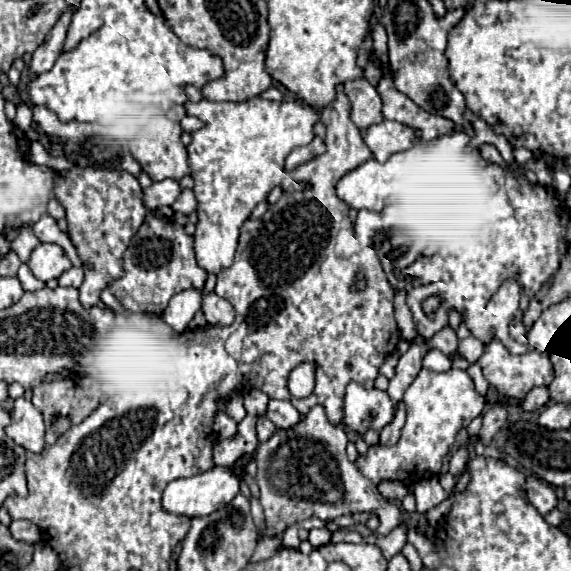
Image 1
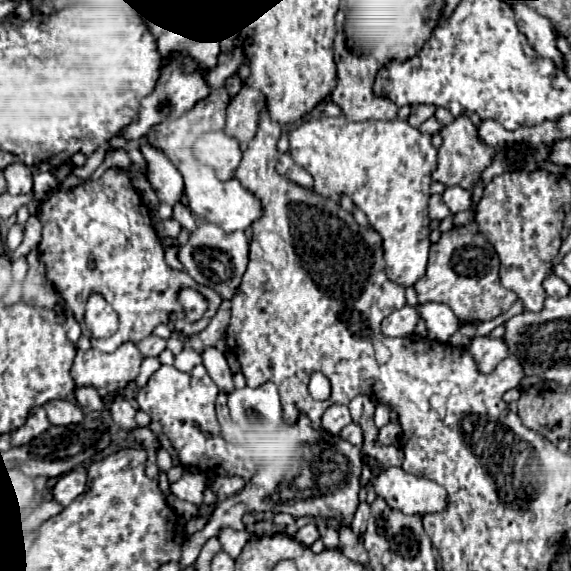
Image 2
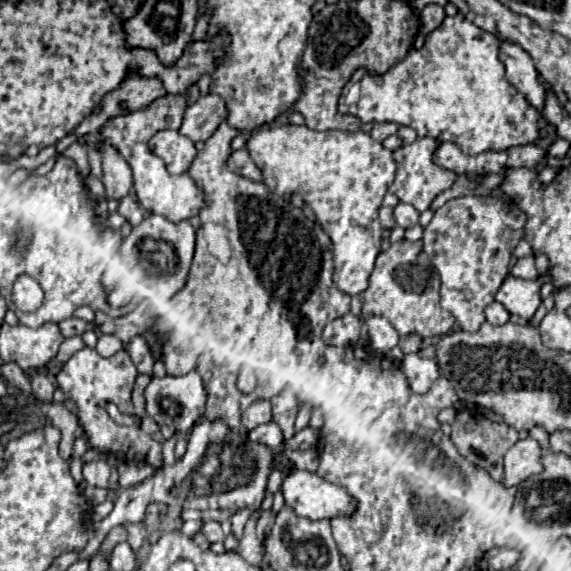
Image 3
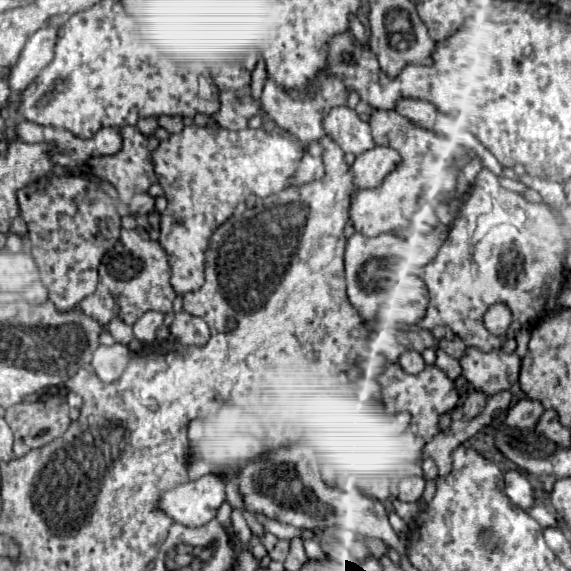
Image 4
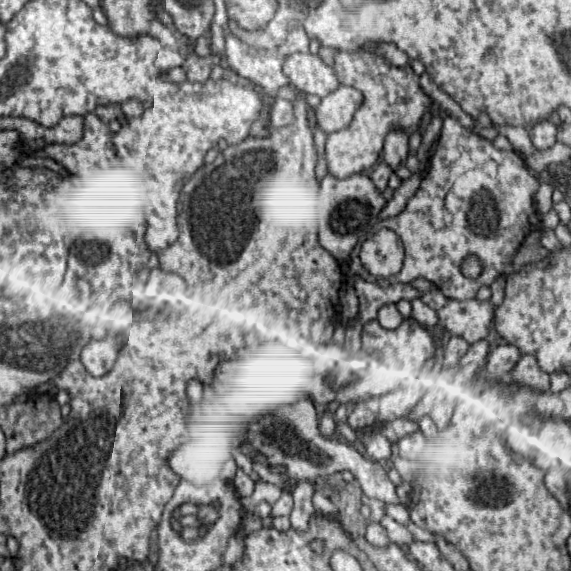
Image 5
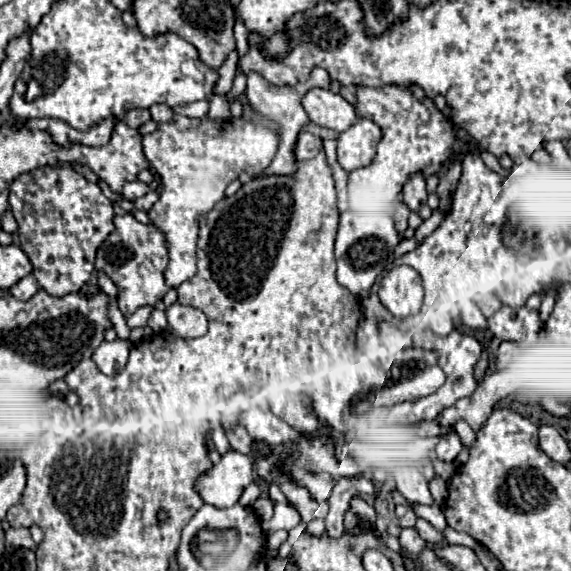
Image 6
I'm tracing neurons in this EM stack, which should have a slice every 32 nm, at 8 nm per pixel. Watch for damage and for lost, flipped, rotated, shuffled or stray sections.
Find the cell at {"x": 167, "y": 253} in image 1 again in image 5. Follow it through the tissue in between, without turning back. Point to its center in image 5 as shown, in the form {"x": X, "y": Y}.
{"x": 106, "y": 254}

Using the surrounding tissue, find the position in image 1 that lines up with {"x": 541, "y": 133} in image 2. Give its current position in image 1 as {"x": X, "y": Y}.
{"x": 79, "y": 128}

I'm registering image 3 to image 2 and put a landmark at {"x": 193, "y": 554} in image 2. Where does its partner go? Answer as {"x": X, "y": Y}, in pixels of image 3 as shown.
{"x": 97, "y": 540}

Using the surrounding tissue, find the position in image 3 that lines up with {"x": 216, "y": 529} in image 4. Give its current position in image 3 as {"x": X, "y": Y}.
{"x": 283, "y": 521}

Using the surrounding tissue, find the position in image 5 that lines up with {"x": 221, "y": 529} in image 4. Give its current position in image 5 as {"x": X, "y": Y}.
{"x": 225, "y": 485}

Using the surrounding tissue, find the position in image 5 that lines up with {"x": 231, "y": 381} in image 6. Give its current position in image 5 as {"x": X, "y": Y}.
{"x": 226, "y": 349}

